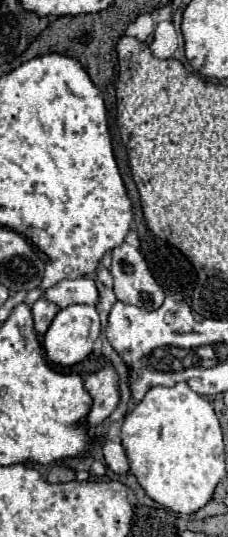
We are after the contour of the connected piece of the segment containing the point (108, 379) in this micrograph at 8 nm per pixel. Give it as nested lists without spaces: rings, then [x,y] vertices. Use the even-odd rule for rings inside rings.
[[[106,365],[98,373],[92,373],[84,379],[86,391],[92,397],[92,407],[86,417],[82,417],[80,425],[90,429],[100,425],[118,405],[120,401],[120,389],[118,389],[118,375],[112,365]]]

